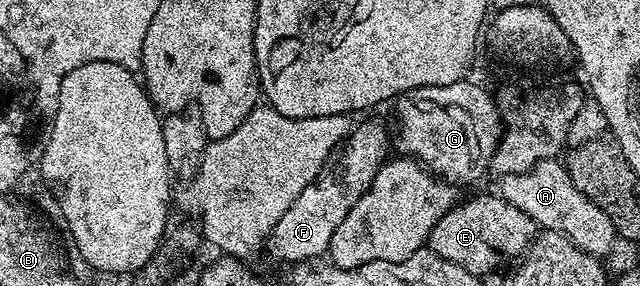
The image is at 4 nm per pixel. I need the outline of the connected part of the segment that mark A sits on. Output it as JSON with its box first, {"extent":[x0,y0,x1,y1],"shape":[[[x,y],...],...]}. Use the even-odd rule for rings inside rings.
{"extent":[498,160,618,259],"shape":[[[539,160],[521,173],[503,174],[499,181],[498,193],[505,201],[518,207],[518,211],[530,215],[530,219],[541,230],[561,233],[590,256],[604,259],[611,251],[612,244],[618,241],[618,234],[606,211],[602,211],[593,201],[586,199],[586,195],[582,195],[578,187],[574,187],[567,168],[559,160]]]}

